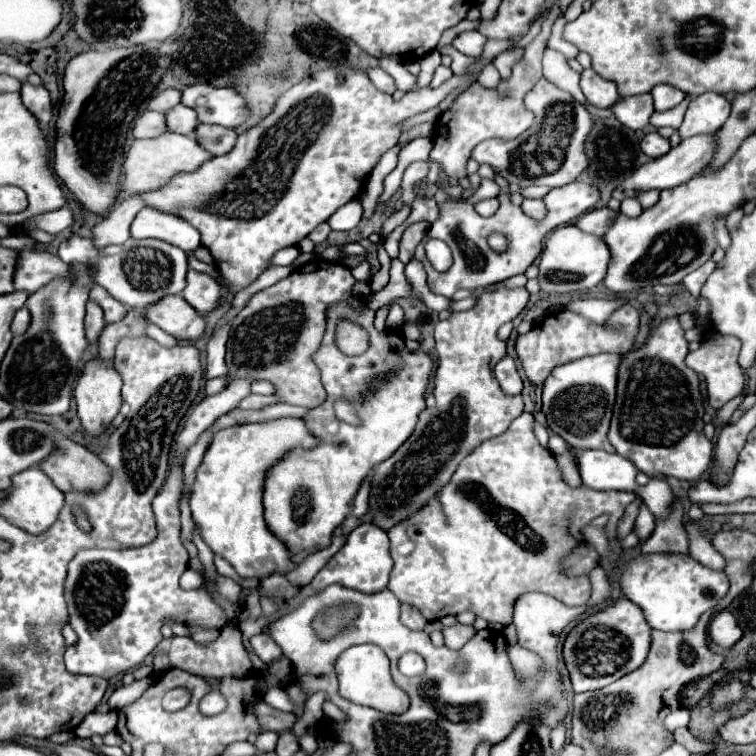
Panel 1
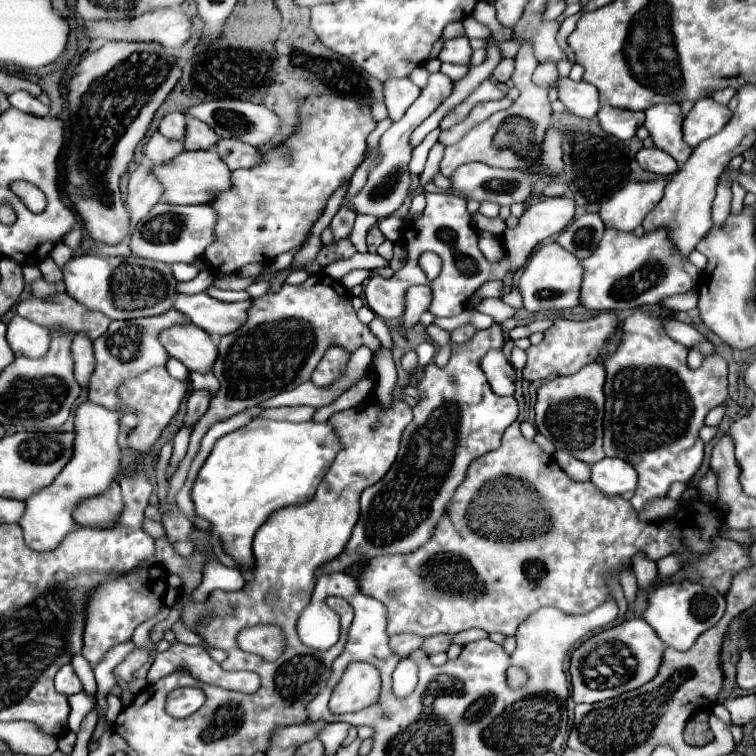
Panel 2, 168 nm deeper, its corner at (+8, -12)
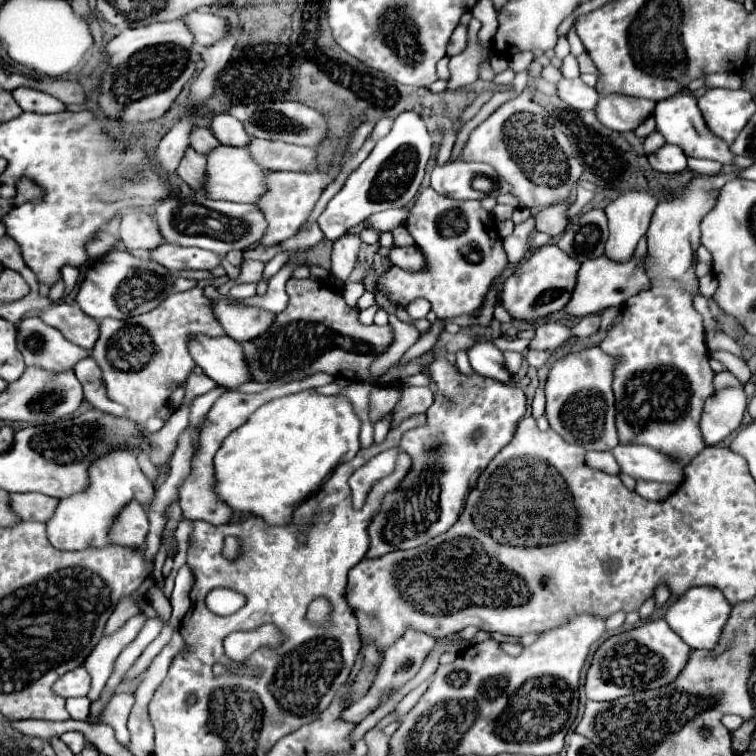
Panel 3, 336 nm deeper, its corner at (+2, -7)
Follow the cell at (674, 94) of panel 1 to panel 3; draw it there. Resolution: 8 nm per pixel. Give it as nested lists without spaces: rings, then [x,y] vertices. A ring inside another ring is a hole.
[[[682,93],[682,95],[670,97],[670,99],[658,101],[656,103],[656,109],[654,109],[654,117],[656,117],[656,129],[666,137],[666,143],[678,145],[688,157],[712,159],[712,161],[718,161],[722,165],[730,165],[732,163],[732,159],[734,159],[732,151],[728,149],[728,145],[726,145],[724,139],[718,139],[706,127],[706,121],[702,119],[702,111],[698,107],[696,97]]]

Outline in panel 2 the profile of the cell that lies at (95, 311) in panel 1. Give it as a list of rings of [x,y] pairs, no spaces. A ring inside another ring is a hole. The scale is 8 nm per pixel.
[[[84,332],[74,336],[72,358],[74,358],[74,376],[78,384],[88,386],[88,378],[94,370],[94,348],[92,348],[92,340],[88,340]]]

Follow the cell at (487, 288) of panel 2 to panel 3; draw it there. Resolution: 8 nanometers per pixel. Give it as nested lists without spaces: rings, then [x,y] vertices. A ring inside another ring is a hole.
[[[534,217],[514,227],[514,233],[510,237],[502,239],[503,248],[508,255],[508,261],[512,265],[519,264],[530,251],[530,235],[536,231]]]

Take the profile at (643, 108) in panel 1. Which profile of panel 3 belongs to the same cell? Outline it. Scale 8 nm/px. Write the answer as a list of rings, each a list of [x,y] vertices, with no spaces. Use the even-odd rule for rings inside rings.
[[[604,95],[596,105],[598,121],[612,131],[634,131],[654,111],[654,101],[626,95]]]

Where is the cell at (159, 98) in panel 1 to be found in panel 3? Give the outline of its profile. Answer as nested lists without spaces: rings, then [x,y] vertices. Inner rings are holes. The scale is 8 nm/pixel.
[[[196,127],[196,129],[192,131],[192,135],[190,135],[190,145],[192,145],[192,149],[208,155],[208,153],[210,153],[214,147],[218,147],[220,143],[218,143],[218,139],[214,139],[214,133],[212,133],[210,129],[206,129],[206,127]]]

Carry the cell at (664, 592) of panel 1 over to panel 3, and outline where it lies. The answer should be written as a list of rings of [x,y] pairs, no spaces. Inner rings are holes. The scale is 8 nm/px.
[[[692,587],[686,595],[672,603],[666,613],[666,621],[692,649],[714,649],[720,639],[722,627],[726,625],[726,619],[730,617],[730,611],[732,607],[728,605],[722,591],[714,587]]]

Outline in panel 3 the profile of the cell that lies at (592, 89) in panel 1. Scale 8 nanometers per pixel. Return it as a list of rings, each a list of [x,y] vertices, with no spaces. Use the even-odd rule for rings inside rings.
[[[560,79],[556,85],[558,97],[574,109],[594,109],[598,103],[598,91],[582,83],[582,79]]]

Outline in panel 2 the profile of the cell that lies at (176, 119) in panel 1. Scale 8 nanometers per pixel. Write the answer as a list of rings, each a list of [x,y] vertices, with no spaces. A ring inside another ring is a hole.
[[[188,118],[186,122],[186,134],[184,134],[184,150],[208,150],[218,142],[218,134],[210,130],[204,122],[196,118]]]

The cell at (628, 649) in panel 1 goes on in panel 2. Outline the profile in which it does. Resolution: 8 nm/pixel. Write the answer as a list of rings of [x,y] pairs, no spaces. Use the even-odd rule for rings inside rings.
[[[630,618],[618,626],[602,630],[600,634],[594,634],[572,652],[572,700],[592,704],[640,688],[656,676],[664,648],[664,642],[660,642],[656,632],[642,618]]]

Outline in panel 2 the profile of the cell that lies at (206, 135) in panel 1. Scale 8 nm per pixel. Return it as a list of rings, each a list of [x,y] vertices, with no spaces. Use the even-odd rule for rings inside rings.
[[[218,140],[214,152],[218,152],[218,156],[228,164],[230,170],[238,170],[238,168],[250,168],[256,166],[260,162],[260,152],[258,148],[238,142],[238,140]]]

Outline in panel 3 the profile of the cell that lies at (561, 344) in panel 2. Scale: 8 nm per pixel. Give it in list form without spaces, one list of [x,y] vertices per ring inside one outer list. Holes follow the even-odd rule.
[[[530,349],[530,351],[526,353],[526,361],[528,361],[532,367],[540,369],[540,367],[548,361],[550,355],[552,355],[552,351],[534,351],[534,349]]]

